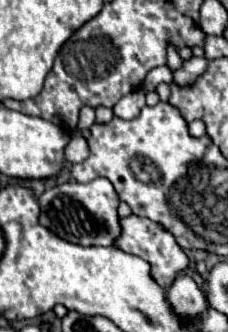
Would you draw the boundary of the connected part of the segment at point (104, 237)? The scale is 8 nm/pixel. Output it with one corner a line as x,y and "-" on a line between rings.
96,178
92,182
66,182
46,190
40,198
42,216
40,222
50,228
60,238
80,244
80,246
112,246
116,238
122,234
118,204
120,198
114,186
106,178

